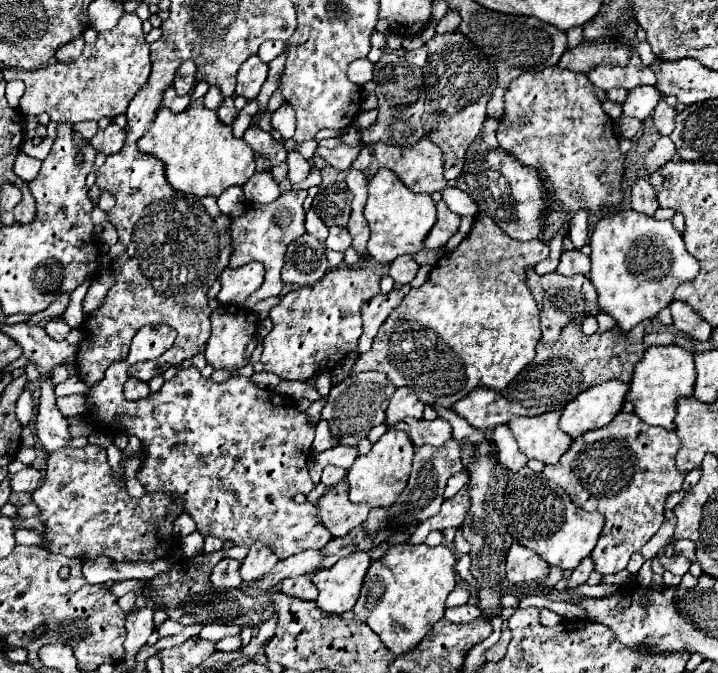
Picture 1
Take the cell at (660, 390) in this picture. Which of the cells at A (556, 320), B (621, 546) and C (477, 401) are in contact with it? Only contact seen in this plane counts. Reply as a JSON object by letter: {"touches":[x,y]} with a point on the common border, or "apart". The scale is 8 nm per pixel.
{"A":"apart","B":{"touches":[651,424]},"C":{"touches":[636,363]}}

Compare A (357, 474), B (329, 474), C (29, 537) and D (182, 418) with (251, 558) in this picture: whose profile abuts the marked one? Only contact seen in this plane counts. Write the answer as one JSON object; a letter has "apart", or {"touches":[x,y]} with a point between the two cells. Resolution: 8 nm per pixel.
{"A":"apart","B":"apart","C":"apart","D":{"touches":[268,546]}}

